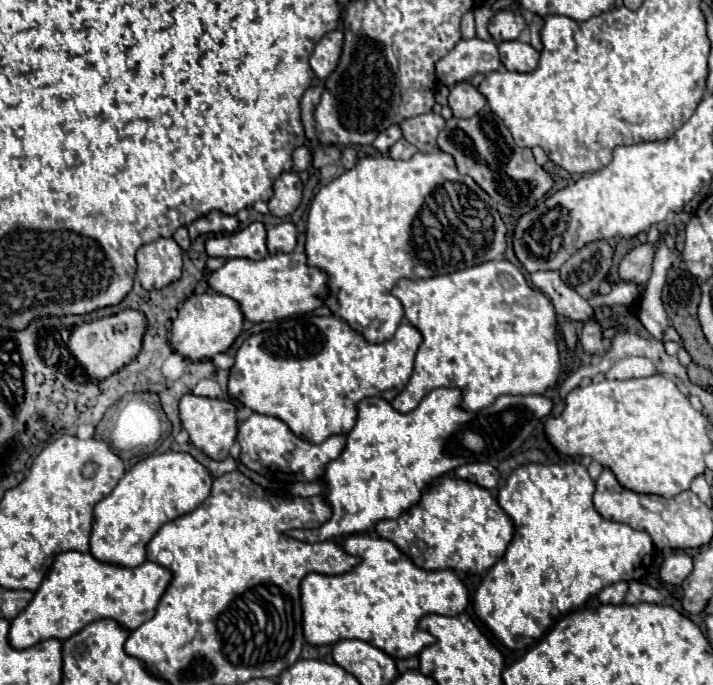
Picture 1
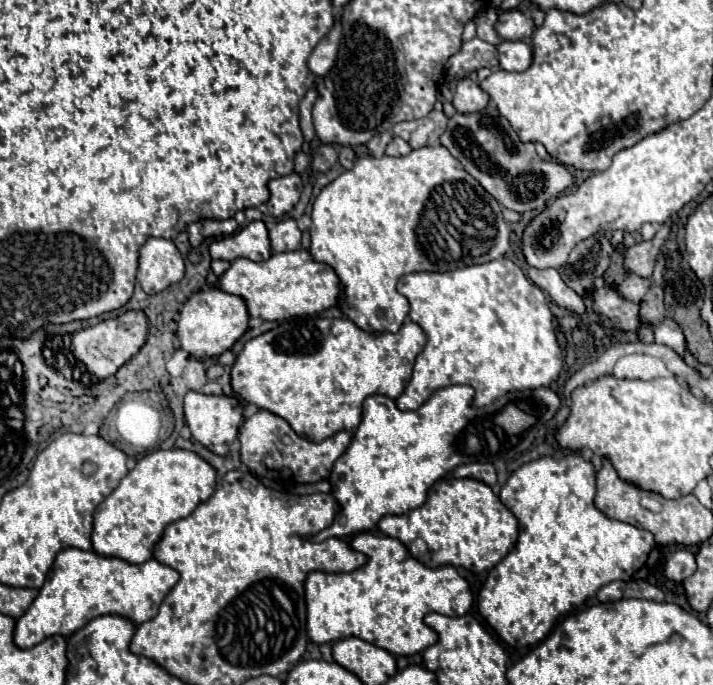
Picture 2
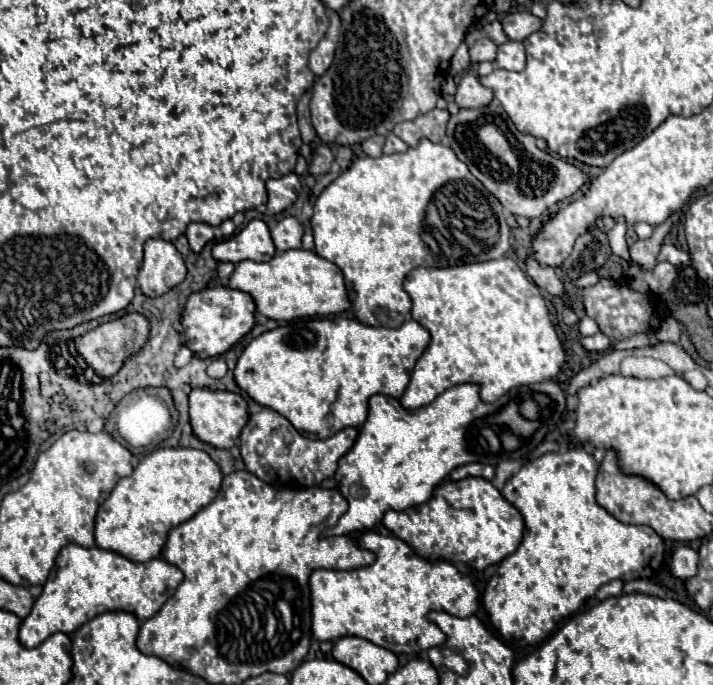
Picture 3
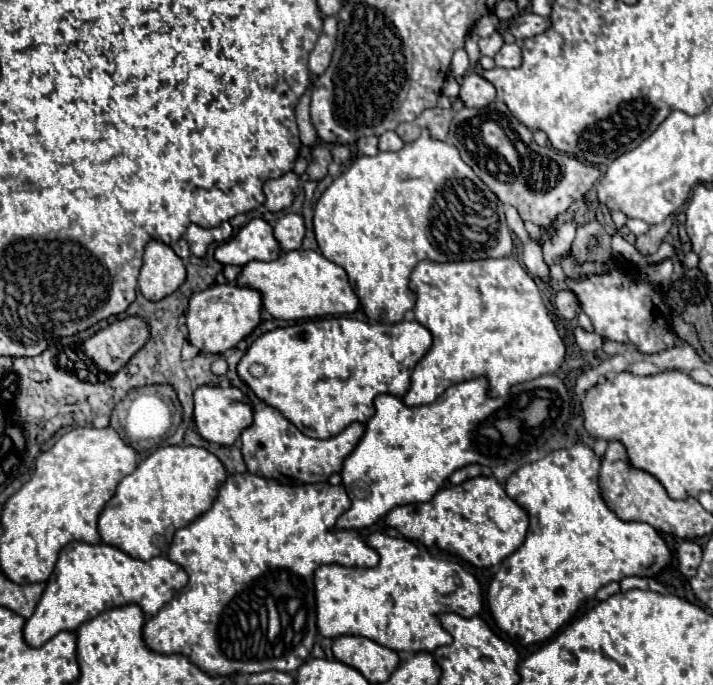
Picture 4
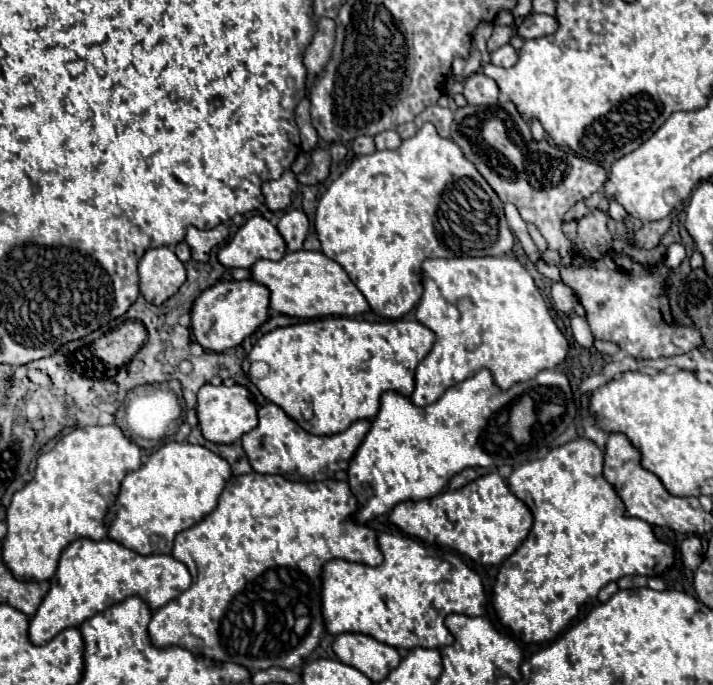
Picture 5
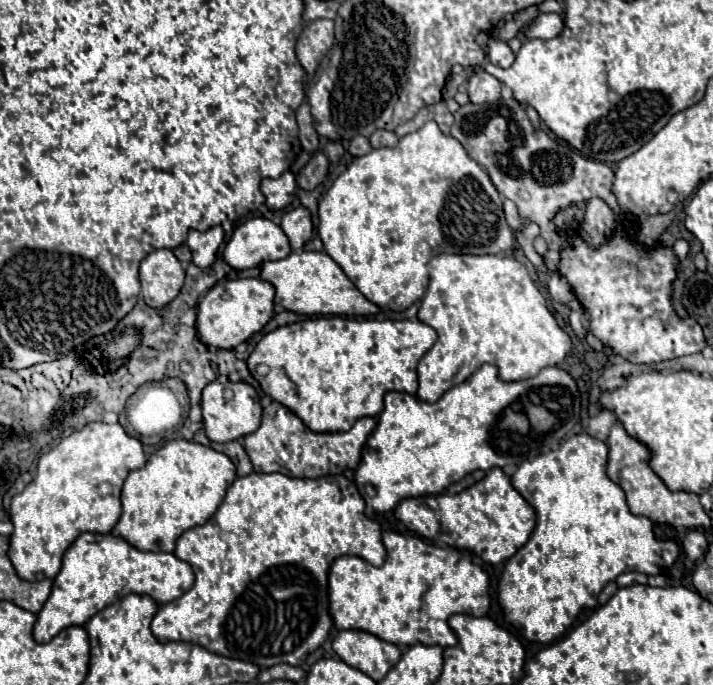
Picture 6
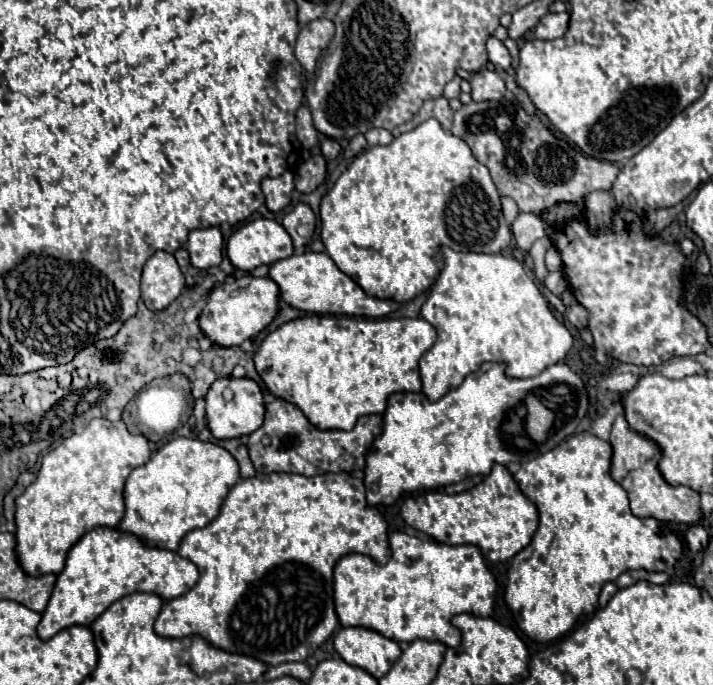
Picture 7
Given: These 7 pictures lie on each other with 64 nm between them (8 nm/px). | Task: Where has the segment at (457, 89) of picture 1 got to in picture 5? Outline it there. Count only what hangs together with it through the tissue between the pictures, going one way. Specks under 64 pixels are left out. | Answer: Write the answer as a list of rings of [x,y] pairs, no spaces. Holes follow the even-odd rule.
[[[476,72],[464,80],[464,96],[468,104],[474,104],[474,106],[496,104],[498,94],[500,94],[498,84],[492,78],[484,76],[482,72],[480,74]]]

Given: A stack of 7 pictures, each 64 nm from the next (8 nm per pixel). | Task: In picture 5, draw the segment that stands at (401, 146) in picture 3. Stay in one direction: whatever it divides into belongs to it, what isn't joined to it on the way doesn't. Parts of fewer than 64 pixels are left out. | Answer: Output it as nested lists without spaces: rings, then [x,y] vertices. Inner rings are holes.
[[[380,132],[374,136],[376,142],[376,150],[396,150],[400,146],[400,136],[396,132]]]

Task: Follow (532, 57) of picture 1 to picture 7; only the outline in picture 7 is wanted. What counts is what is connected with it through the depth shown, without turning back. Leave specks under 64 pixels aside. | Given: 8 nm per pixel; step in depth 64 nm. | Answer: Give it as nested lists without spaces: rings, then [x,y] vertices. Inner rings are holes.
[[[494,36],[486,42],[486,46],[488,46],[488,60],[496,66],[498,72],[504,72],[510,66],[510,54],[508,54],[506,46]]]

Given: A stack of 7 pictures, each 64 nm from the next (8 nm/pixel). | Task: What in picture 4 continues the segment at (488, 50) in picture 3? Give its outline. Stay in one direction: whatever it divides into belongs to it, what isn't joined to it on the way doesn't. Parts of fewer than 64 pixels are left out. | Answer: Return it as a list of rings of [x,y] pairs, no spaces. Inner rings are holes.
[[[496,30],[492,36],[480,40],[480,52],[482,52],[484,56],[494,56],[494,54],[502,48],[502,44],[504,44],[504,38],[502,38],[502,34]]]

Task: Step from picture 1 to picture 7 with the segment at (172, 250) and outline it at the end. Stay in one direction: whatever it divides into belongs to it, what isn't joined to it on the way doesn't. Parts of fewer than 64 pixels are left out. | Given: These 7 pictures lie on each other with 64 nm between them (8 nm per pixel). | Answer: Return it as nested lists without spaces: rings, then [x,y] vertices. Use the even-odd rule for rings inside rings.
[[[156,252],[142,272],[142,300],[148,310],[166,310],[182,292],[184,274],[168,252]]]

